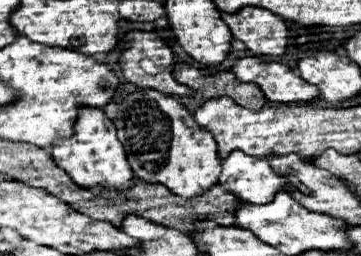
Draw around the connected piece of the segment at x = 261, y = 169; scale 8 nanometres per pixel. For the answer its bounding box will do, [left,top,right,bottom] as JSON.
[218,150,306,204]

